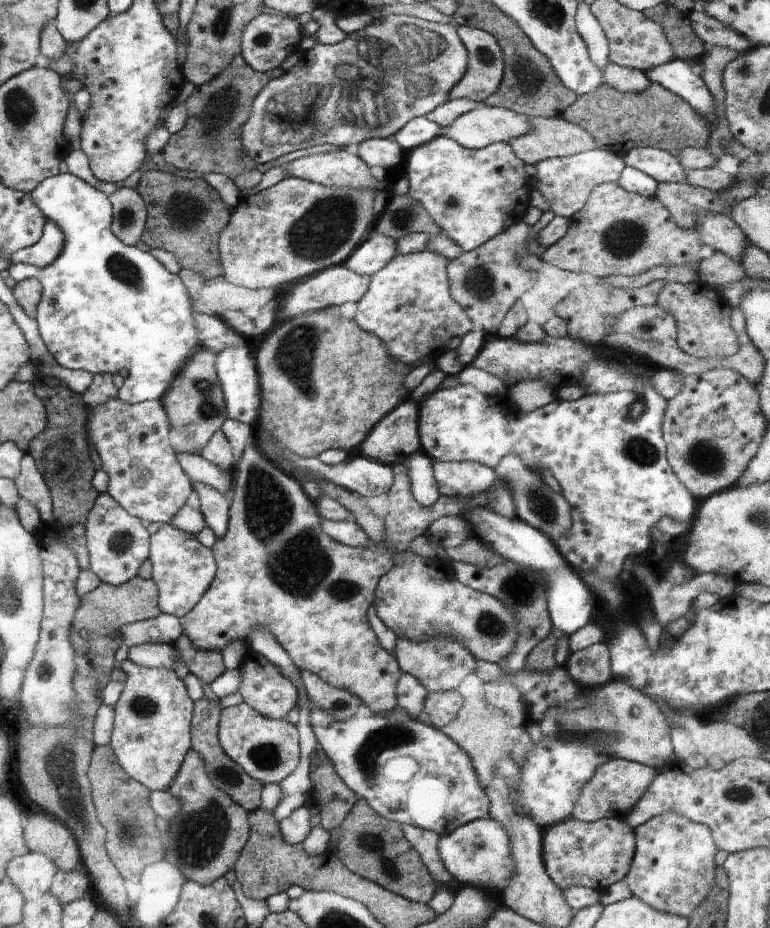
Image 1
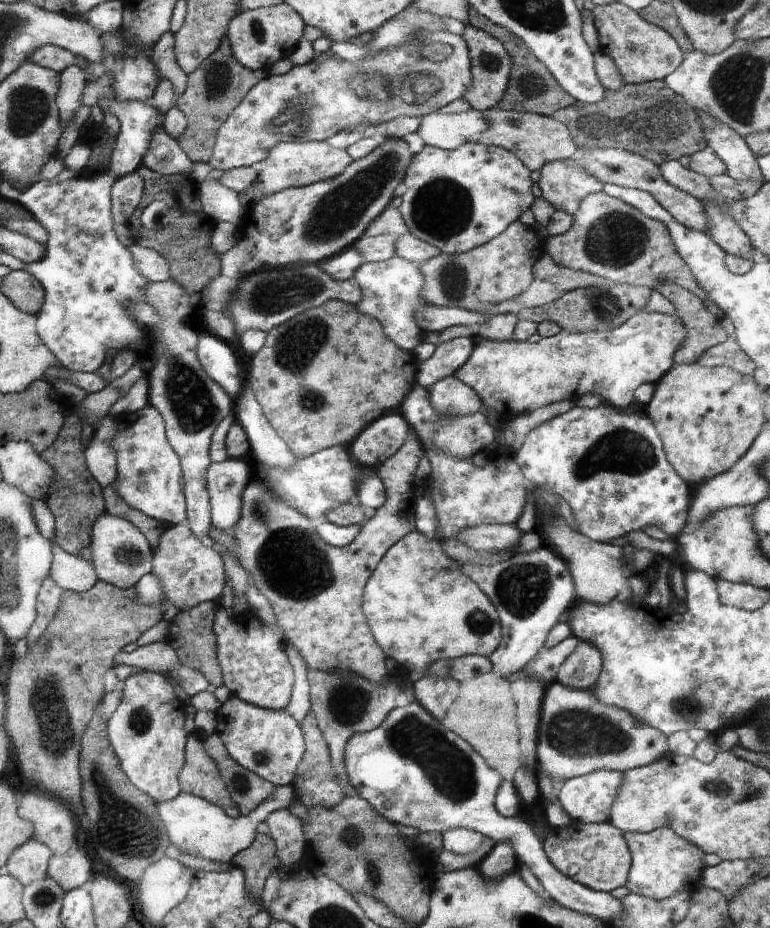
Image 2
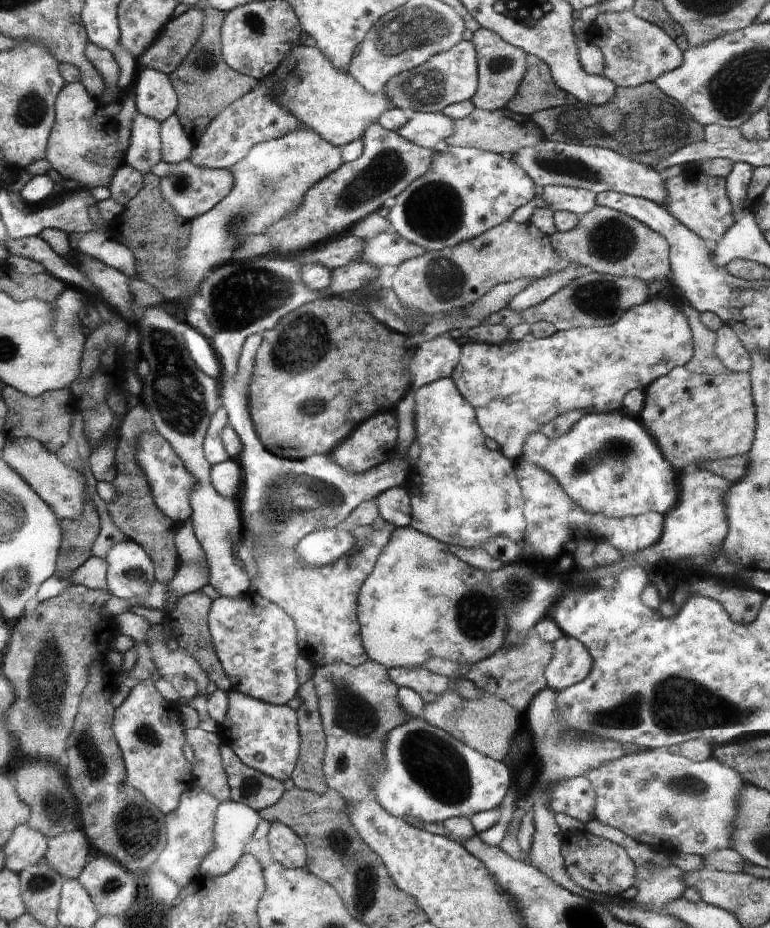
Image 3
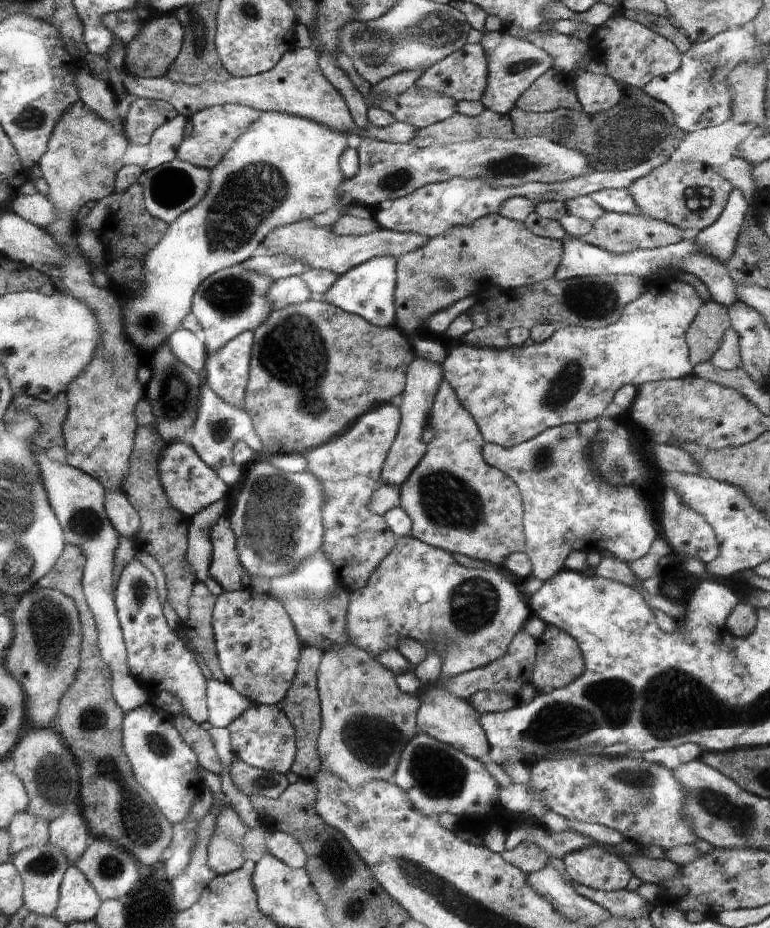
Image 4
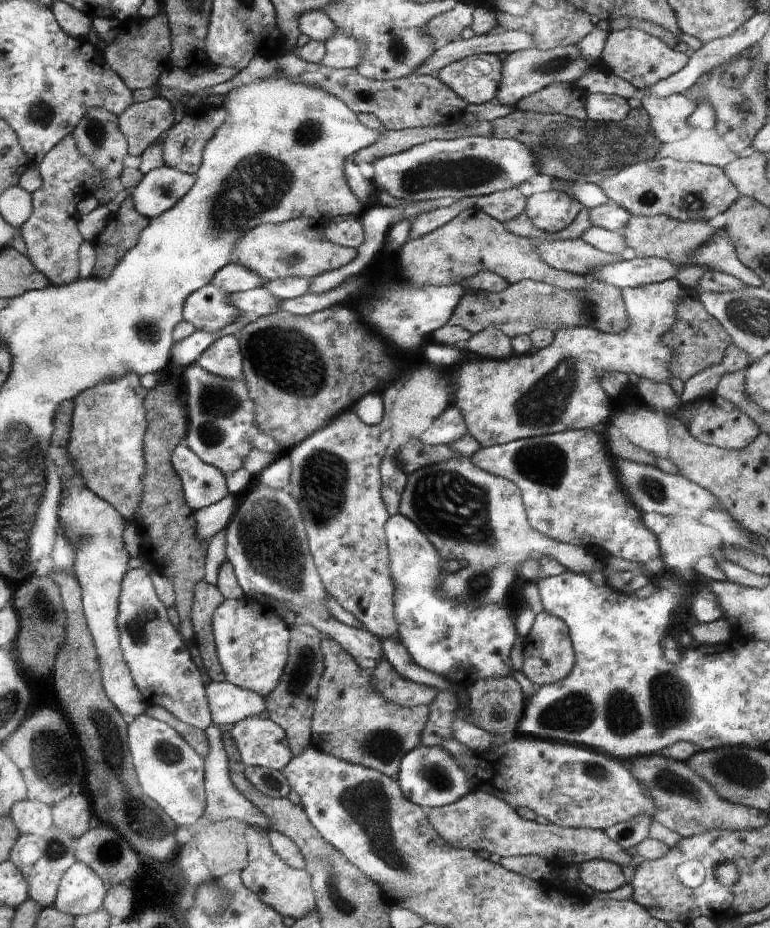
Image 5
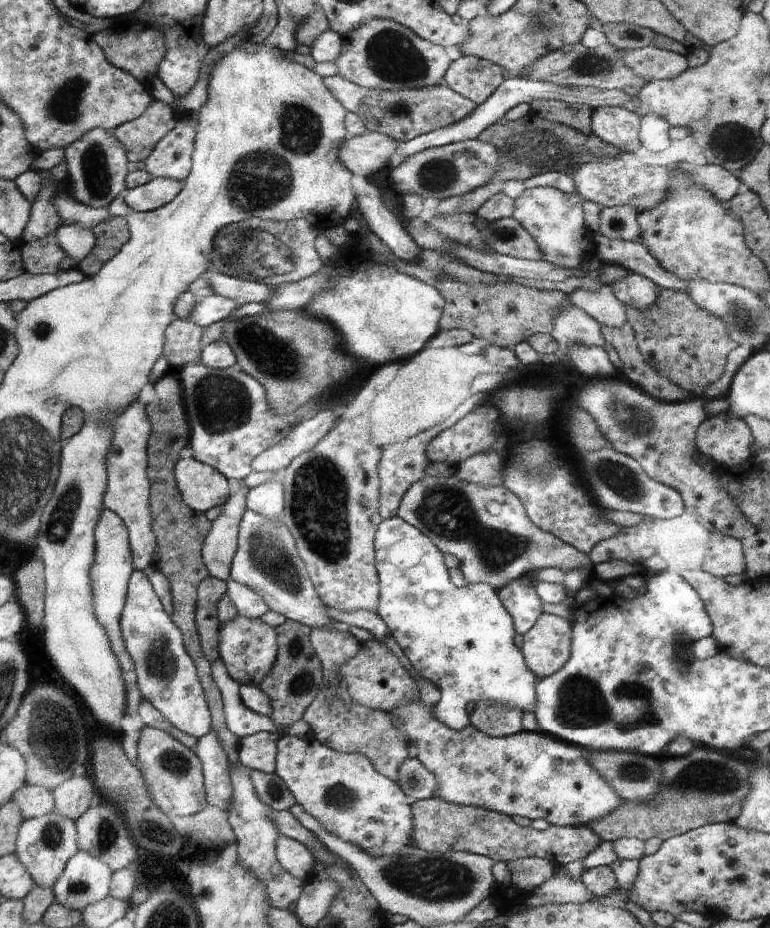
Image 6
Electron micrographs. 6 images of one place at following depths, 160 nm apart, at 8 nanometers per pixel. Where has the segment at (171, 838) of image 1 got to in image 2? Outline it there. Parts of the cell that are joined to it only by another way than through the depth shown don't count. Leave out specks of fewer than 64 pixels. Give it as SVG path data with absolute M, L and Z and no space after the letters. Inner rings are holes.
M190 734L186 745L186 764L180 774L181 792L188 793L222 807L230 818L242 816L231 799L222 774L204 744Z

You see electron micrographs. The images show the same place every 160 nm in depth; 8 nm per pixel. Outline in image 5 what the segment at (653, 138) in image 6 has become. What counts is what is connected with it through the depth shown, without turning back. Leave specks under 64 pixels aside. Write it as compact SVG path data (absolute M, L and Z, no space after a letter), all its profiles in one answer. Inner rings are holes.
M674 93L666 98L648 95L641 102L647 110L651 132L660 142L686 138L696 129L688 126L688 116L694 112L697 102L684 93Z

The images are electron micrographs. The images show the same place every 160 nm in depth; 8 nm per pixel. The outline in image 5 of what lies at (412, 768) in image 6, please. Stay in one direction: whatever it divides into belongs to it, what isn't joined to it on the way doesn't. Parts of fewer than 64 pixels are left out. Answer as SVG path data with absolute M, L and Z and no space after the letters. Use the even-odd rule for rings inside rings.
M422 743L401 760L396 779L405 797L425 810L455 803L473 792L465 770L448 751Z

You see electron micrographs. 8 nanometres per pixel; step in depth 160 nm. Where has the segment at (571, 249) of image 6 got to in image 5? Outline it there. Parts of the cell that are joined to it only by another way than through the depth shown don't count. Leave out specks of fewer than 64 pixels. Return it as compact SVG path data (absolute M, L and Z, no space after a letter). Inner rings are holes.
M551 189L528 197L525 213L537 229L557 233L577 217L582 207L568 193Z

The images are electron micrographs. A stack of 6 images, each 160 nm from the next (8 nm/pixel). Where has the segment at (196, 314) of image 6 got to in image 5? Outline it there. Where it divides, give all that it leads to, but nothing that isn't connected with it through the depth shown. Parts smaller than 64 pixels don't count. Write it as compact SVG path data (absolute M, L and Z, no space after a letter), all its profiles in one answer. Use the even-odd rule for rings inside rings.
M266 287L232 293L230 298L241 314L257 312L259 315L269 315L277 313L281 308L281 300L276 298Z

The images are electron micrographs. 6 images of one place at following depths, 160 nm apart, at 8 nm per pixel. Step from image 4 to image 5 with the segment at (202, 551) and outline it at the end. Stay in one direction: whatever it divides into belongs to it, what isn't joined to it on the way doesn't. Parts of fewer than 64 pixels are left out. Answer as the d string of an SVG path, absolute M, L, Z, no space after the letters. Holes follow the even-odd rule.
M228 494L221 501L196 511L195 530L197 538L201 539L201 542L205 543L207 548L214 536L222 529L227 528L227 524L232 520L234 508L236 508L236 496Z

